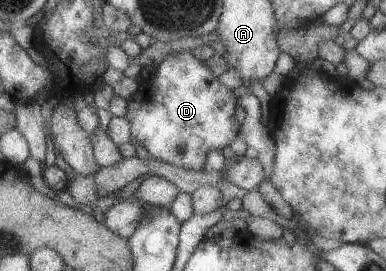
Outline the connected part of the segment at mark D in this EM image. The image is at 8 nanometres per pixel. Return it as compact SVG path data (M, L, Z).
M191 50L167 55L155 64L153 71L141 78L135 92L126 100L125 118L129 122L129 136L147 150L149 156L159 162L199 172L205 167L205 158L211 150L222 150L238 135L235 120L236 95L229 87L220 84L217 76L197 60Z

